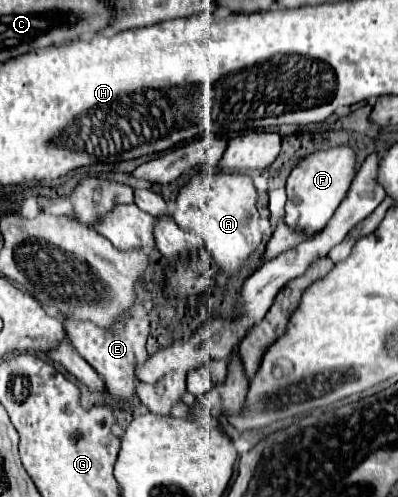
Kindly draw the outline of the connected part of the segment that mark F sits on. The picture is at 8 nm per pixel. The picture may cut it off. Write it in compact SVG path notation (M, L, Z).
M330 147L324 151L314 151L300 159L300 163L292 169L286 183L286 217L284 221L298 231L322 231L326 223L332 219L338 205L346 199L350 183L356 175L356 153L346 147Z

